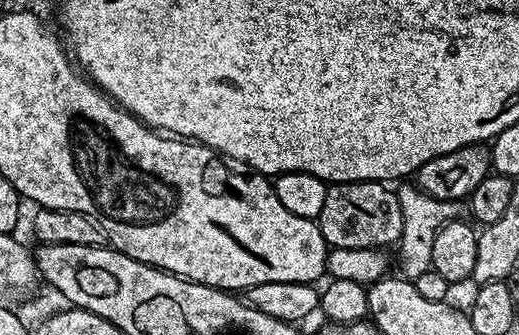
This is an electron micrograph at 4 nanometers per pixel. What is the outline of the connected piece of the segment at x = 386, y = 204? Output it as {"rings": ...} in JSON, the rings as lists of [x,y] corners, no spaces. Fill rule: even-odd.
{"rings":[[[345,181],[328,188],[317,219],[321,235],[330,248],[361,247],[386,250],[402,235],[401,208],[394,188],[381,181]]]}

